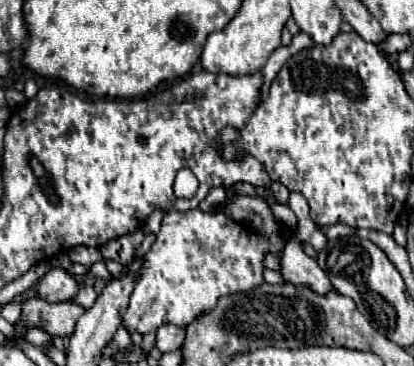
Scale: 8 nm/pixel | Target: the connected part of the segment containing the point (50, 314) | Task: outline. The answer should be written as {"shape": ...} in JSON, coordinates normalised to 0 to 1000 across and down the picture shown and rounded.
{"shape":[[[87,809],[53,820],[53,858],[48,880],[53,896],[101,896],[126,923],[135,918],[169,918],[188,869],[203,858],[198,836],[184,836],[179,825],[135,825],[121,831],[111,820],[97,820]]]}

